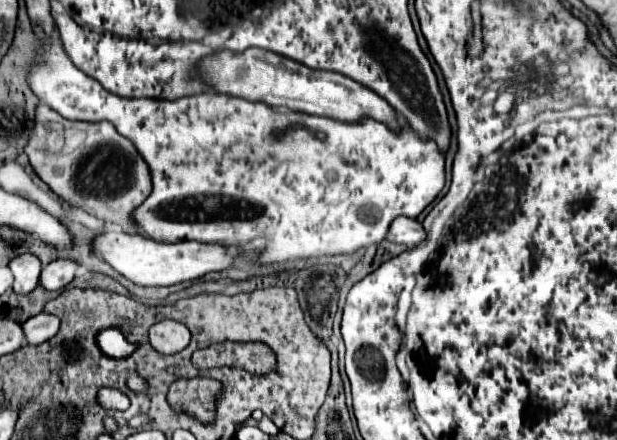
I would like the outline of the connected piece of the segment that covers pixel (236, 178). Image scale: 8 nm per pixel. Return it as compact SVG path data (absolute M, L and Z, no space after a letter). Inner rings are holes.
M31 22L33 26L33 34L37 38L37 50L33 54L33 60L29 64L29 74L27 74L27 84L31 88L31 92L39 98L39 102L47 104L49 108L53 108L55 112L59 112L63 118L67 120L83 120L83 122L111 122L119 134L123 134L125 138L129 138L135 148L139 150L139 154L143 156L143 160L149 166L151 172L151 182L153 182L153 192L147 196L147 200L133 210L131 220L133 224L141 230L143 236L157 240L157 242L183 242L183 240L197 240L203 244L219 244L223 248L239 248L239 252L243 252L243 246L249 244L255 238L265 238L265 246L263 250L257 254L255 264L261 266L269 266L269 264L281 264L281 262L295 262L295 260L309 260L309 258L321 258L321 256L335 256L335 254L353 254L359 248L367 248L371 244L379 244L387 230L389 224L397 218L397 216L407 216L407 218L417 218L443 190L445 186L445 156L443 152L439 152L439 146L435 144L435 140L423 140L419 138L419 134L405 122L399 132L391 130L387 124L381 124L377 120L365 118L359 122L339 122L327 116L309 116L309 114L295 114L295 112L287 112L287 114L275 114L271 110L271 106L263 104L263 102L247 102L241 98L233 98L233 96L223 96L217 92L205 92L205 94L195 94L195 96L185 96L185 98L177 98L177 100L155 100L155 98L123 98L117 94L107 92L97 80L93 80L91 76L87 76L85 72L81 72L65 54L57 30L53 30L51 34L47 34L37 22ZM293 124L301 124L303 128L299 130L287 130ZM277 130L287 130L283 136L275 136ZM323 132L327 138L319 140L315 134Z

